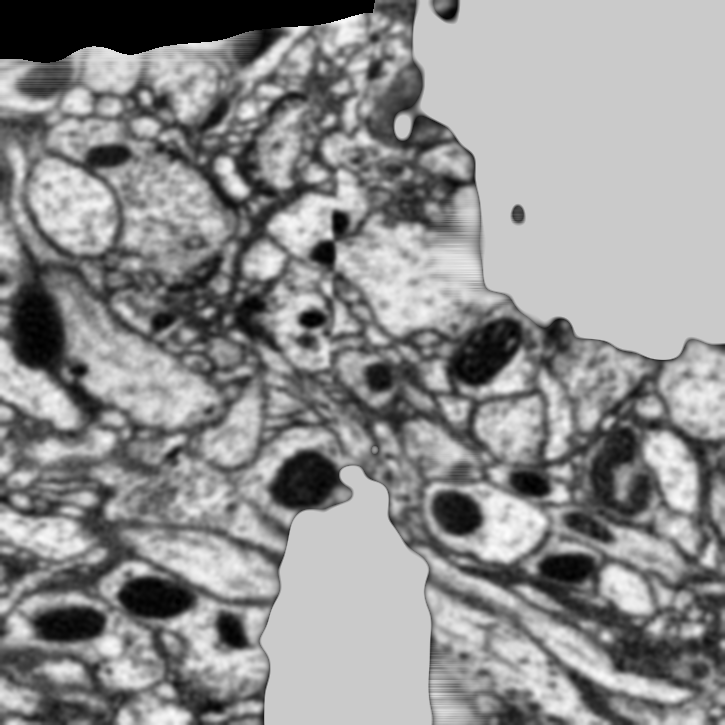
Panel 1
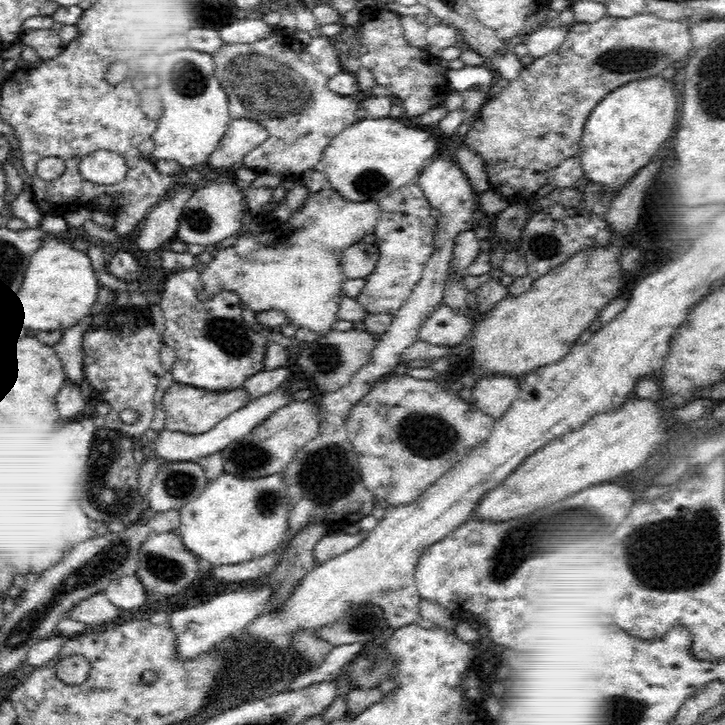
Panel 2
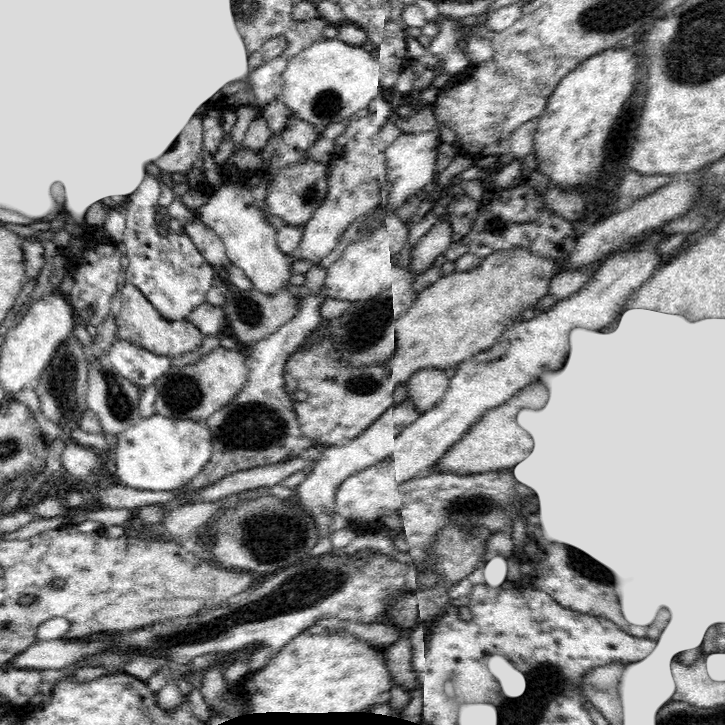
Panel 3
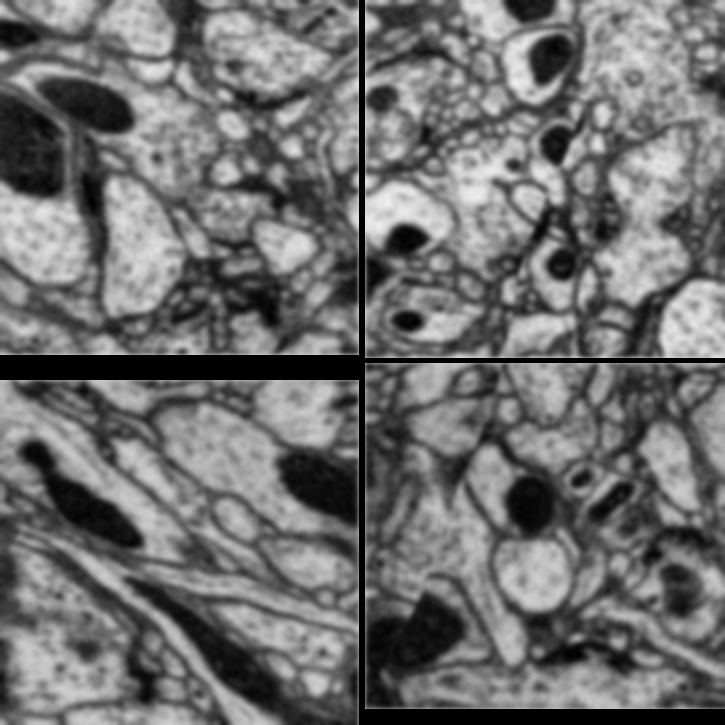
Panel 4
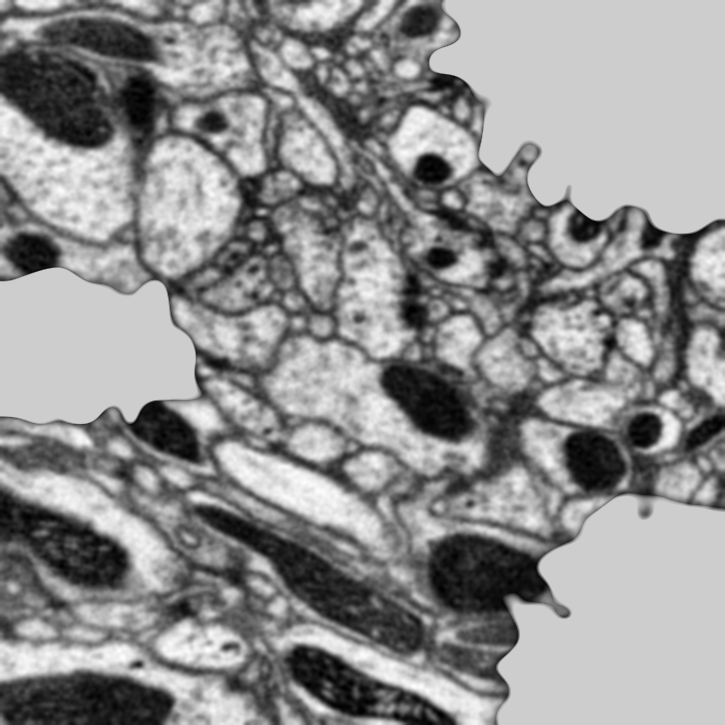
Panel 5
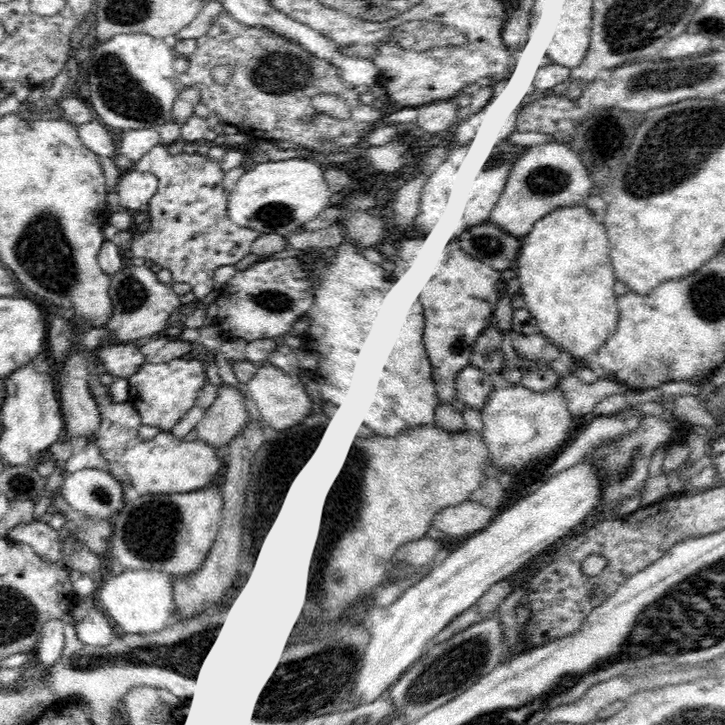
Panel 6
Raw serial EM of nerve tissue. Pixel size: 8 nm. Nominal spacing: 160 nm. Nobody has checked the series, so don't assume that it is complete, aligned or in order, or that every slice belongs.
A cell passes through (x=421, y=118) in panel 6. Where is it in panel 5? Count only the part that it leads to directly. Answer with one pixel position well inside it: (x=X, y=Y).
(x=294, y=52)

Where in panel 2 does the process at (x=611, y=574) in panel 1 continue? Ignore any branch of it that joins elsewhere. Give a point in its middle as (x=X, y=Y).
(x=127, y=592)

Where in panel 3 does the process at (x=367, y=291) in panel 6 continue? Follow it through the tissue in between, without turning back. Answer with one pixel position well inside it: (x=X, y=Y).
(x=373, y=261)

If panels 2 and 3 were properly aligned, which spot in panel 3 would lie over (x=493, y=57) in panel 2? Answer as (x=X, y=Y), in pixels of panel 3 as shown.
(x=461, y=26)

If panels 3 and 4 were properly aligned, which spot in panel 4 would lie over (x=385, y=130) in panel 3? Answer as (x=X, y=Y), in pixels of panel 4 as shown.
(x=337, y=227)

